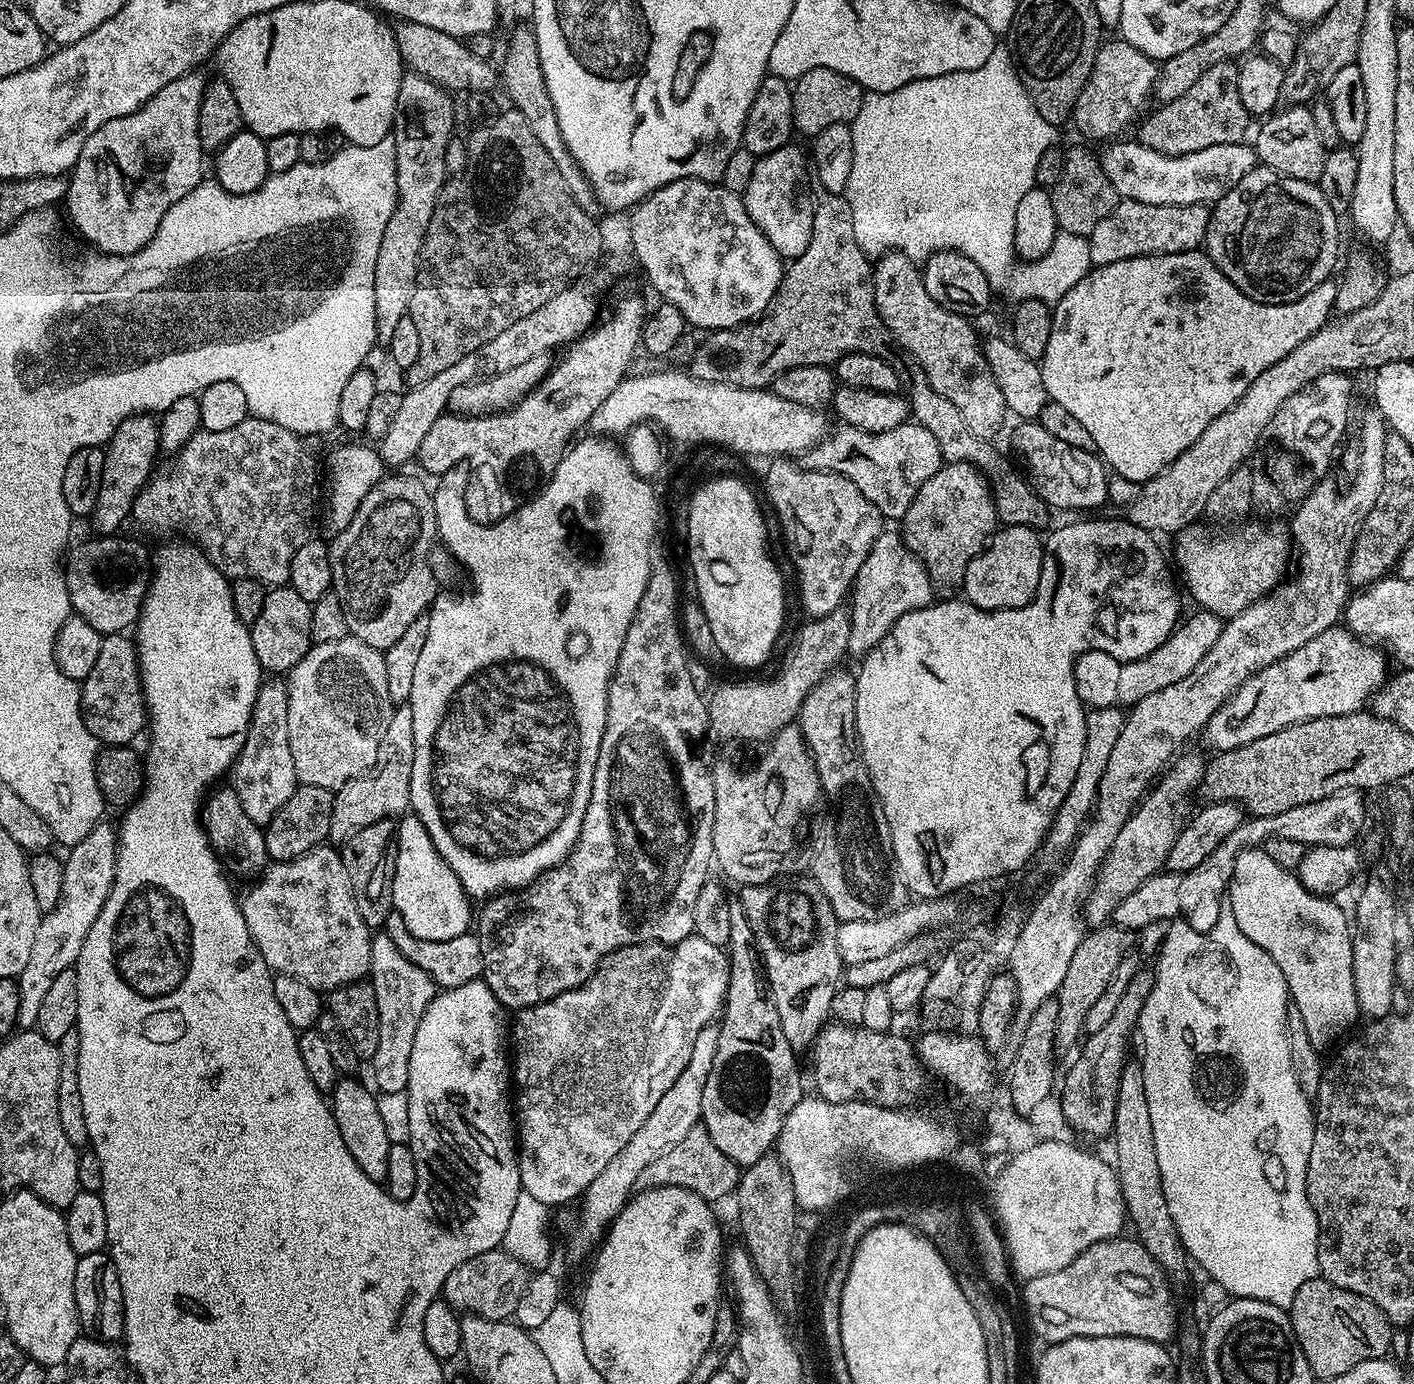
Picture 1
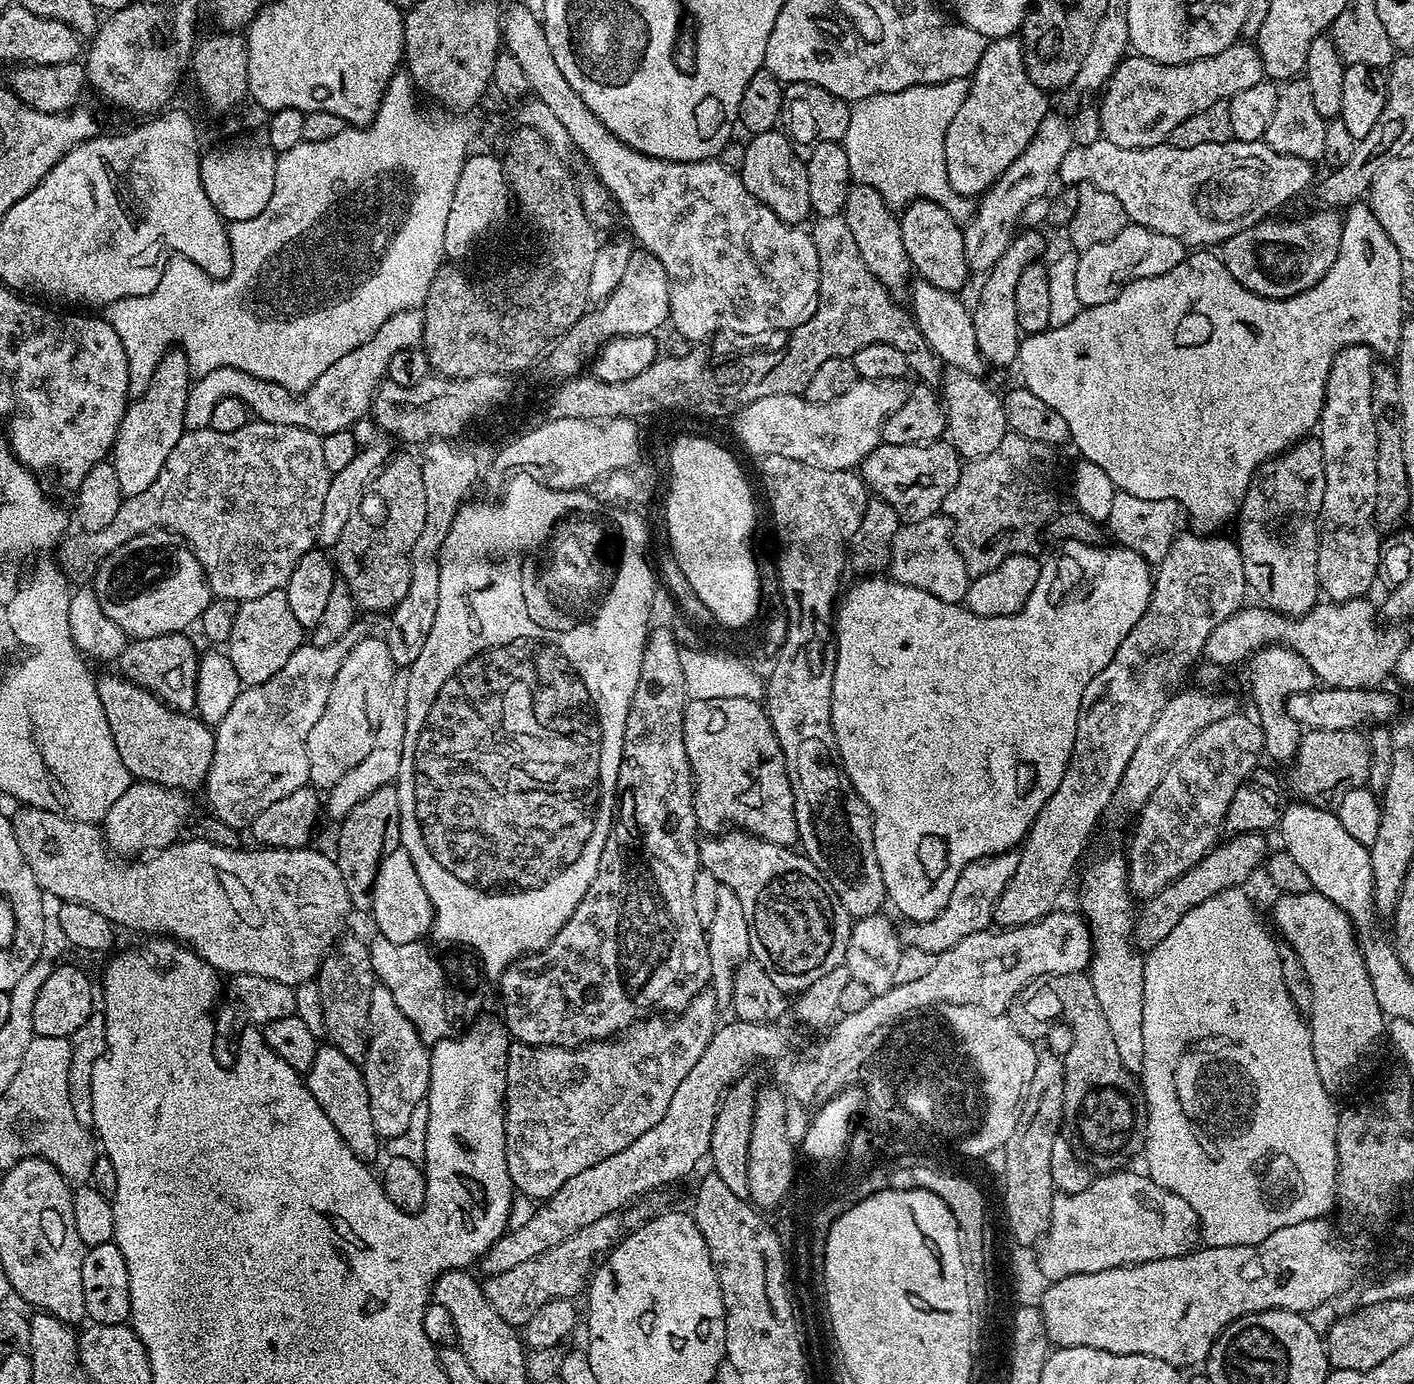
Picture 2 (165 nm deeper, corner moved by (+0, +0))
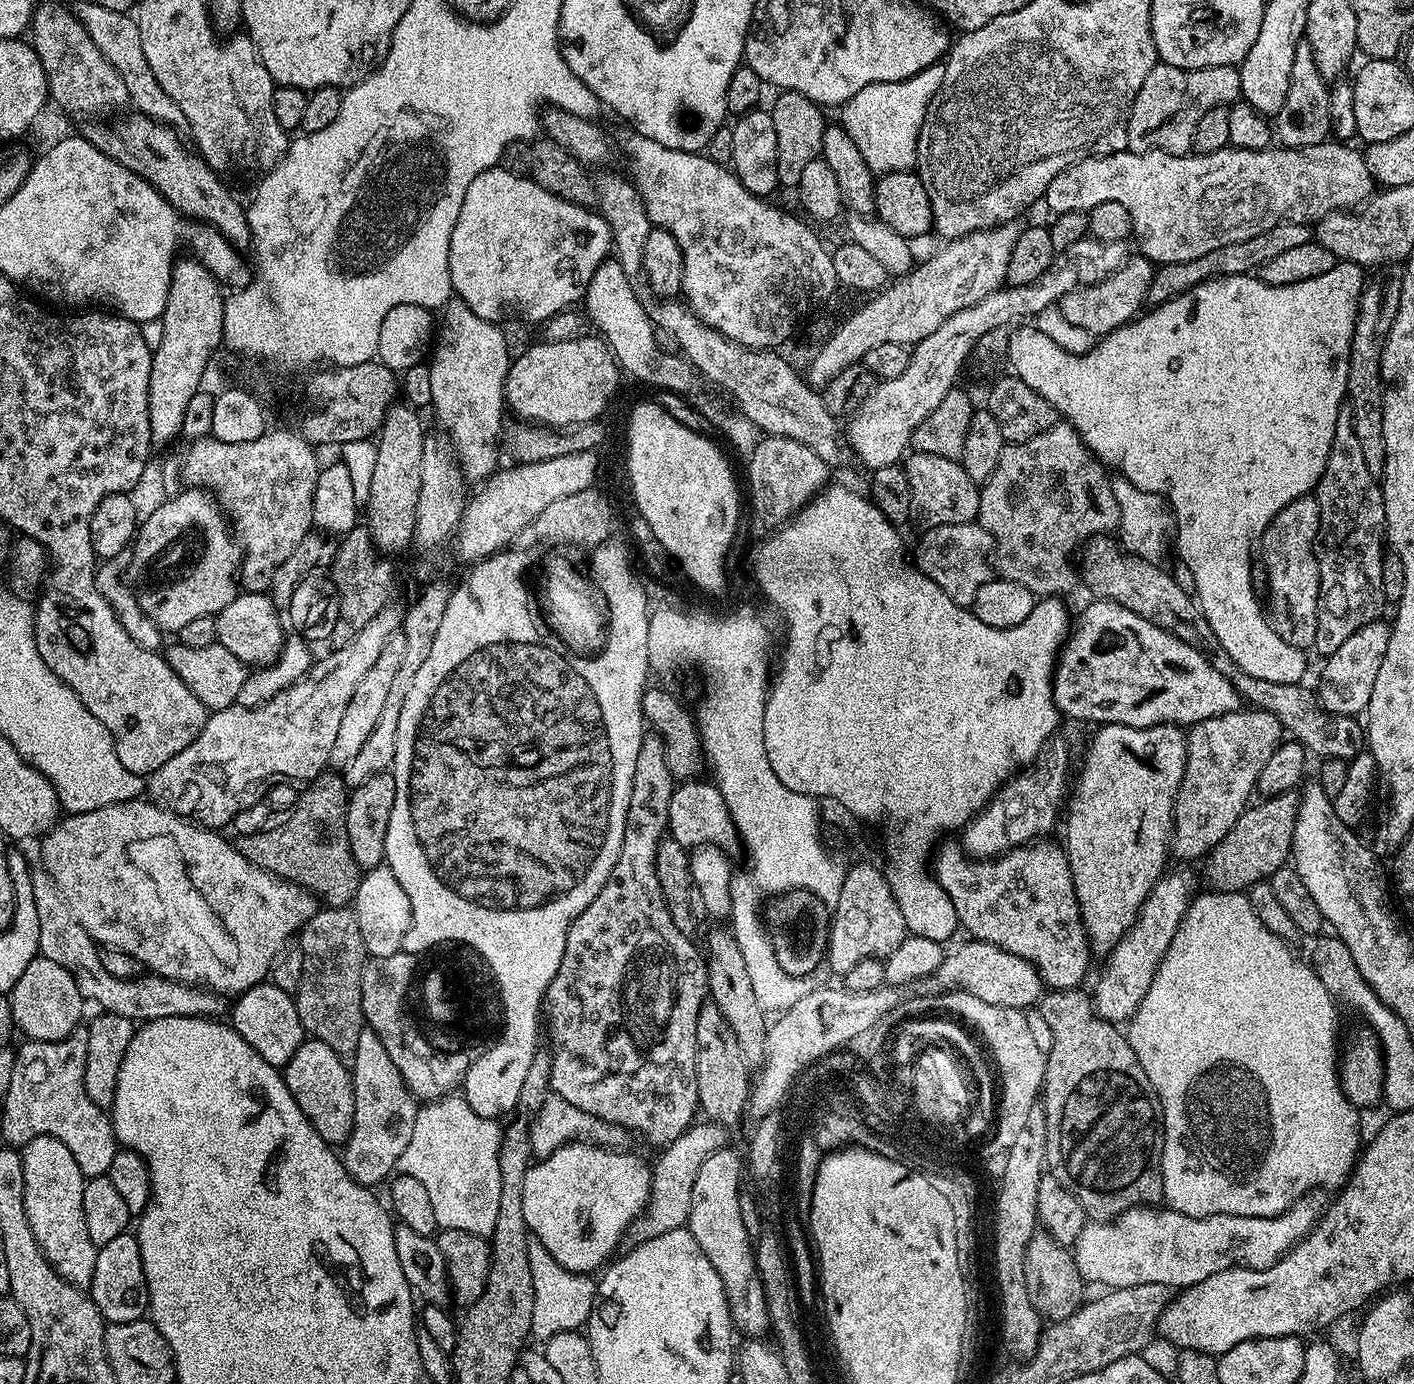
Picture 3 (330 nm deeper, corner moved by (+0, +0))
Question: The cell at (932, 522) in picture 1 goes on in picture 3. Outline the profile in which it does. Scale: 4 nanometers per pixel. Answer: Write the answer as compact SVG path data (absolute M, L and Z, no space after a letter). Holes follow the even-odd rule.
M1058 422L1050 431L1026 442L1005 443L994 474L980 488L978 523L992 536L994 568L1003 579L1026 586L1037 597L1060 598L1075 586L1076 580L1078 584L1074 563L1078 549L1092 536L1115 533L1120 526L1120 511L1105 465L1084 445L1071 424Z

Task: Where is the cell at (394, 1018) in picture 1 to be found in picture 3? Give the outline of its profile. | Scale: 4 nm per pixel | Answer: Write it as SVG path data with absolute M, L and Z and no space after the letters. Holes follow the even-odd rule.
M367 1026L362 1034L358 1034L358 1050L350 1062L350 1071L354 1090L354 1126L352 1136L342 1148L344 1169L362 1185L383 1185L393 1175L398 1158L402 1158L402 1150L406 1150L410 1142L410 1134L414 1134L418 1101L404 1084L402 1074L398 1074L398 1066L394 1066L390 1054L386 1054L382 1038Z

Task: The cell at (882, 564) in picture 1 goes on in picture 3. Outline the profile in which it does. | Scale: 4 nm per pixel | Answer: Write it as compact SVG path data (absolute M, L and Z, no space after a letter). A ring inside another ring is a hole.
M978 522L934 526L921 531L916 544L914 563L920 573L944 591L946 598L956 604L970 606L974 594L982 590L985 582L994 576L994 545L992 536Z

